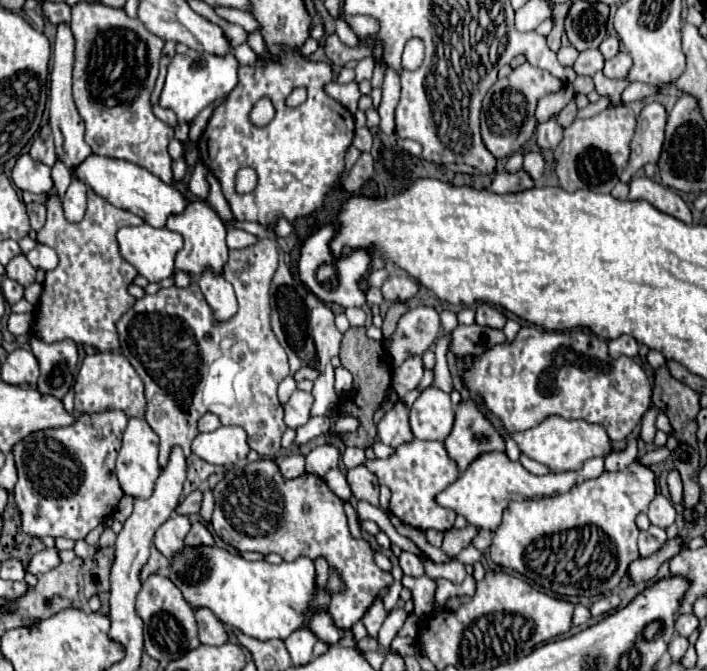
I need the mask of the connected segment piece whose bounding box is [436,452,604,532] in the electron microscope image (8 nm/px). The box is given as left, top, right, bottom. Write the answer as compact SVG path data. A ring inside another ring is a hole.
M488 452L476 458L468 470L464 470L462 478L458 478L454 484L450 484L446 490L442 490L436 496L436 502L444 508L454 510L456 514L464 516L468 524L494 532L502 520L502 512L512 500L530 500L530 498L544 498L544 496L556 496L562 492L568 492L574 484L580 484L582 480L594 478L602 474L604 458L590 458L584 462L584 466L576 472L562 472L562 474L544 474L534 476L522 468L520 462L510 462L506 454L500 452Z

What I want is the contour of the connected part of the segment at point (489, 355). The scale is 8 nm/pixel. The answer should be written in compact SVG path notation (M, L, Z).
M522 326L512 344L502 344L486 350L478 356L468 372L466 386L470 392L482 396L486 408L494 412L506 426L508 432L522 432L538 426L546 416L562 416L566 420L582 418L606 428L612 442L624 440L642 420L652 404L652 388L646 372L628 356L610 358L608 346L594 334L572 330L572 332L546 332L538 326Z

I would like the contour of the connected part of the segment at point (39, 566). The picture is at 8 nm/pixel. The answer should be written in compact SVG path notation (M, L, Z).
M44 548L42 552L34 554L30 566L28 566L28 572L40 576L52 568L56 568L60 564L60 554L58 554L58 548Z

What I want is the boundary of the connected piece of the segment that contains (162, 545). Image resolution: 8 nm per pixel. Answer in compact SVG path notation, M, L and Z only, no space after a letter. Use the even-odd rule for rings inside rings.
M170 516L154 534L154 546L170 560L176 552L184 548L184 536L190 530L190 520L186 516Z

